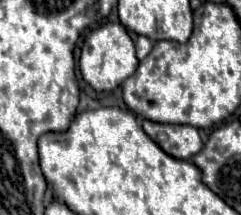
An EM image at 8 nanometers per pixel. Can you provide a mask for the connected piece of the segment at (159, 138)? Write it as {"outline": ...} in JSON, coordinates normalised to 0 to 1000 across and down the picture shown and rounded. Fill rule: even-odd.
{"outline":[[[598,563],[589,600],[705,730],[780,749],[838,693],[830,619],[797,581],[680,581]]]}

